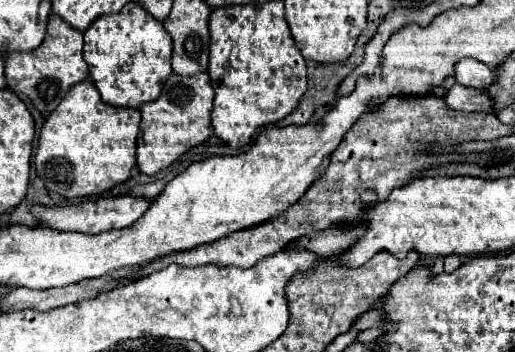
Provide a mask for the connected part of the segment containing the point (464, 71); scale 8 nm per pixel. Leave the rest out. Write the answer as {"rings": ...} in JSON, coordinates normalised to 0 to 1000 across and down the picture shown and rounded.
{"rings":[[[899,168],[883,190],[883,224],[887,236],[899,236],[903,247],[946,253],[965,230],[965,196],[953,196],[950,185],[926,168]]]}

